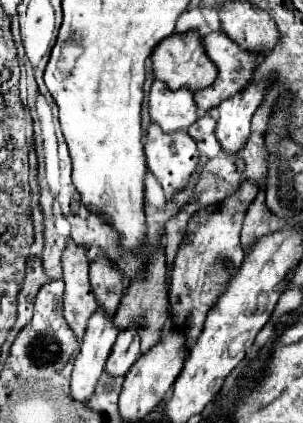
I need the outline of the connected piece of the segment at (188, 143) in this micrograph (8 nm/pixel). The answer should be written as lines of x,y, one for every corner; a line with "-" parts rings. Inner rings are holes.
156,123
148,127
146,141
144,141
144,153
146,153
146,163
148,169
154,173
154,177
160,181
164,187
166,197
172,197
176,191
180,191
186,183
192,171
198,165
198,149
196,141
186,133
186,131
174,131
174,133
164,133

